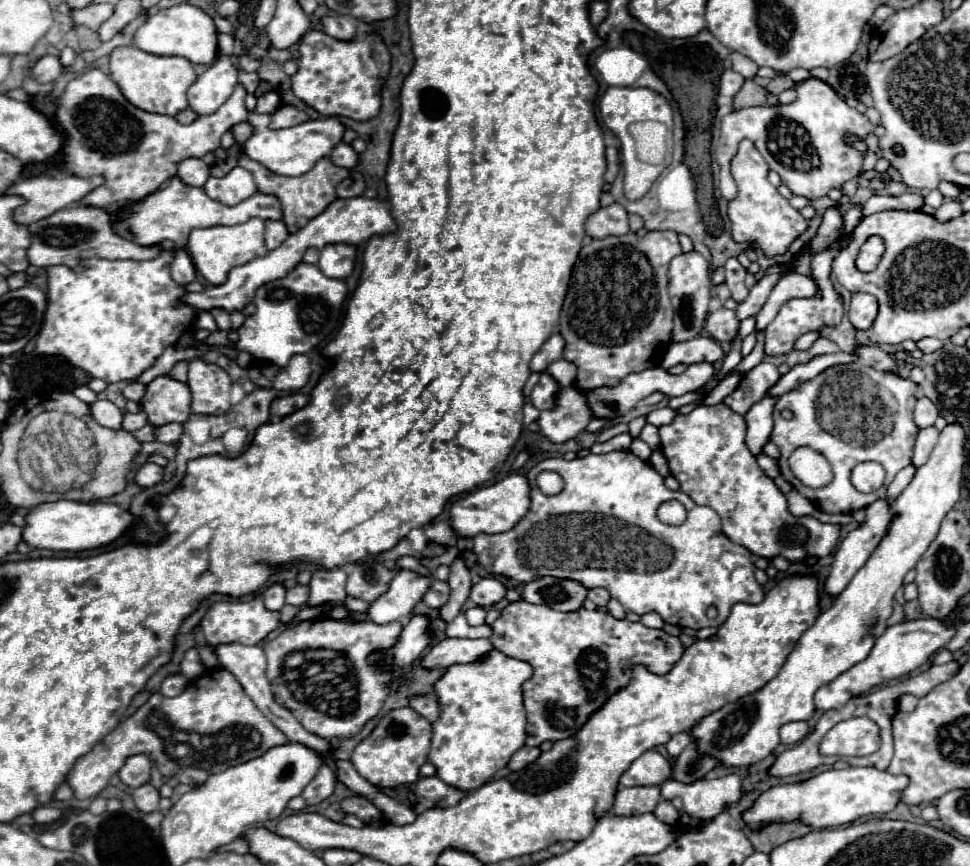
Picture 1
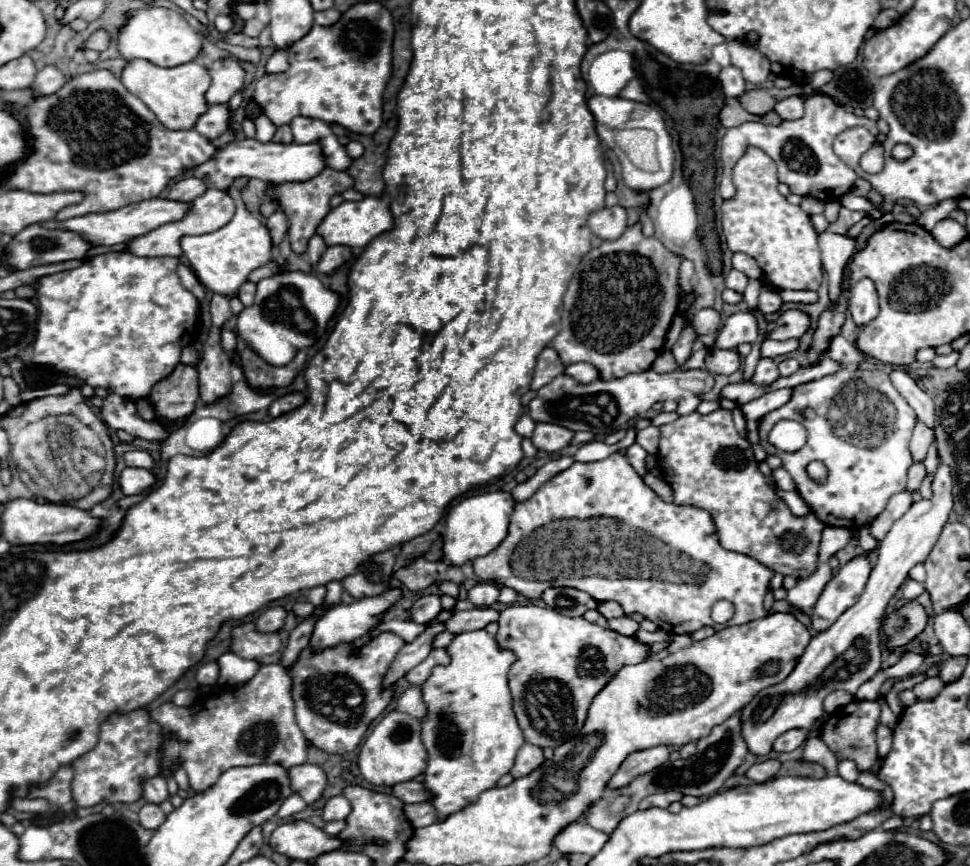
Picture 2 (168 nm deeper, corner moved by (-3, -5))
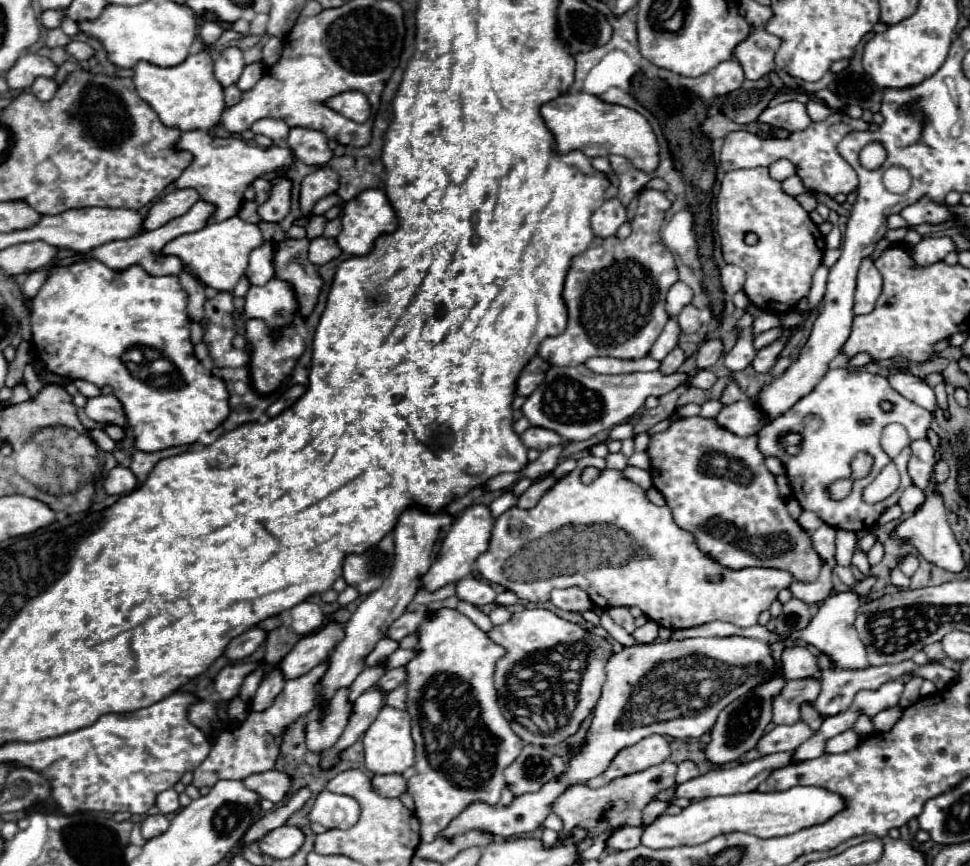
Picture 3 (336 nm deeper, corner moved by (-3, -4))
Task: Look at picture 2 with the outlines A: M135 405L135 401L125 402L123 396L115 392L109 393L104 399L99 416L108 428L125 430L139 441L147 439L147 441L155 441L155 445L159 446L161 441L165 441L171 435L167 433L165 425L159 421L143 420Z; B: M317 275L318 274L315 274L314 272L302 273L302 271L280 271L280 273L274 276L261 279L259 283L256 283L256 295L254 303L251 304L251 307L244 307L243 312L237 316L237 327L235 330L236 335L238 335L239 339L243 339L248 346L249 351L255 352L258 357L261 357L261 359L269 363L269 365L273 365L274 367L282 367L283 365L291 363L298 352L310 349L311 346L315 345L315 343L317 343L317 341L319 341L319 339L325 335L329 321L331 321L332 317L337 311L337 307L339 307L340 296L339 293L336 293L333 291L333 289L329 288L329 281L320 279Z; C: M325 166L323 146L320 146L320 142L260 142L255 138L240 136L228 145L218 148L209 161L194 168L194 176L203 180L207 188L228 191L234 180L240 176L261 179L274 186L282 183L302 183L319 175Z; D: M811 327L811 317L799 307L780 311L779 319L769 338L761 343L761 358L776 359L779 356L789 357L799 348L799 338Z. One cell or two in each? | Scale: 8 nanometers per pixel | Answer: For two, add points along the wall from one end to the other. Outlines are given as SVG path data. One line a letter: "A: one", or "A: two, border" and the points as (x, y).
A: one
B: one
C: one
D: two, border (768, 338), (777, 340), (796, 338), (798, 340)

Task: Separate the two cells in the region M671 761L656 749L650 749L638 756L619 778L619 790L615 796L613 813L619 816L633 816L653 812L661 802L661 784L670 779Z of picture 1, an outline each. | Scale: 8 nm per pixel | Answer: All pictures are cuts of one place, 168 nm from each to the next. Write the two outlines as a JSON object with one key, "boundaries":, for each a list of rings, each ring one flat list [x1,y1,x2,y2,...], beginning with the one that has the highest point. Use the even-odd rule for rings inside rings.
{"boundaries":[[[656,749,638,756,619,778,619,787,661,785,671,776,671,761]],[[661,785,621,787,615,796,613,813,633,816,653,812,661,802]]]}

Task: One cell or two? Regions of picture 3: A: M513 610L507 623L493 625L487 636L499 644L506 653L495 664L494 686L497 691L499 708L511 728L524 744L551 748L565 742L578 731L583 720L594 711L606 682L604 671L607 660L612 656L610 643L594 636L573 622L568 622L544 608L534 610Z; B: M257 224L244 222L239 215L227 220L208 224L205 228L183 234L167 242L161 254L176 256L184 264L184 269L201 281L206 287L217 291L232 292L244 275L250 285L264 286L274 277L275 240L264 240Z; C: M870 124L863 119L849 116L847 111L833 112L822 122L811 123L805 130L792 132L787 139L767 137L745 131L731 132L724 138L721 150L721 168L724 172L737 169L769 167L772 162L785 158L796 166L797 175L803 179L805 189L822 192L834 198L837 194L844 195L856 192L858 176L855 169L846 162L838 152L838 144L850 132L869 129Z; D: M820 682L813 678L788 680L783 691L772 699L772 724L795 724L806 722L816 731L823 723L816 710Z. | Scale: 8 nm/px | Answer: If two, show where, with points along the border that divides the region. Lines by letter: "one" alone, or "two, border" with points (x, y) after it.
A: one
B: two, border (265, 241), (248, 255), (245, 274)
C: one
D: two, border (814, 704), (805, 701), (799, 707), (801, 720)

